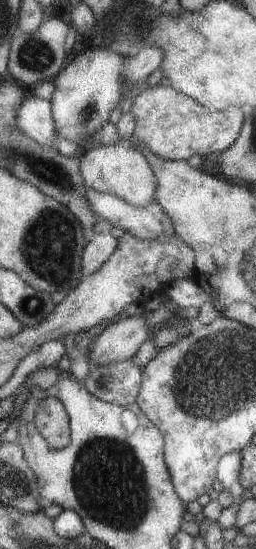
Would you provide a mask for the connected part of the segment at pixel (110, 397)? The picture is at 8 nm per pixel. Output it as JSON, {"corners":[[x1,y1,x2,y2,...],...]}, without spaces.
{"corners":[[131,357,123,362,114,362,105,366,97,367,90,371,85,379,86,389,98,399,108,403,127,406,136,401,141,384,141,367,131,361]]}

